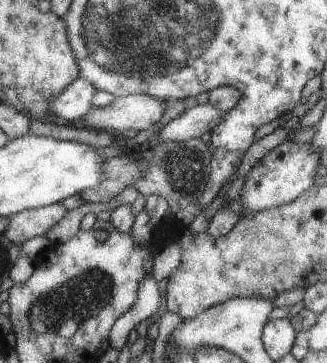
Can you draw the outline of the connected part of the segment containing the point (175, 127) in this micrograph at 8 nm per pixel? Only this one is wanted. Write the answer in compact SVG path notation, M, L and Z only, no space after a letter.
M197 104L193 108L183 110L177 118L163 124L158 132L159 141L188 141L200 137L206 131L211 132L213 126L224 119L221 111L213 106Z

